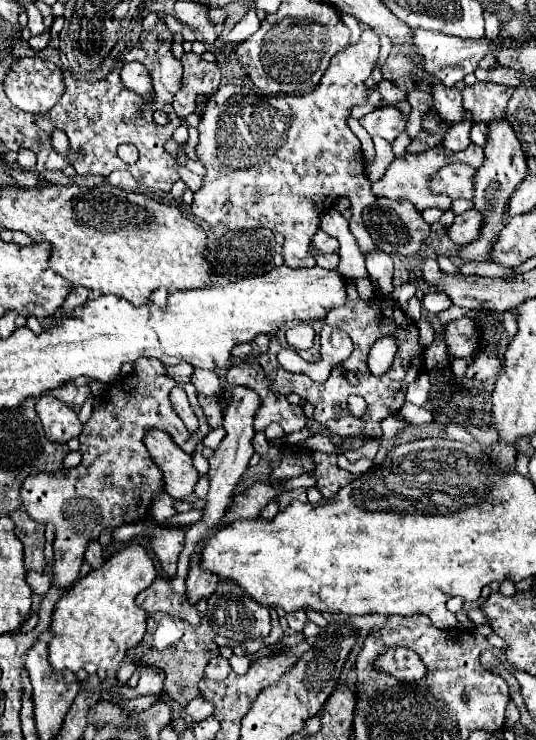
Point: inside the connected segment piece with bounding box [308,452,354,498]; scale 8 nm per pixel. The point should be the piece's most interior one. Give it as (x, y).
(330, 478)

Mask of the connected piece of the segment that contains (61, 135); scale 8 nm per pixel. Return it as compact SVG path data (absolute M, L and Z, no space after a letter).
M55 130L52 133L51 140L52 146L55 150L63 155L68 154L69 140L63 131Z

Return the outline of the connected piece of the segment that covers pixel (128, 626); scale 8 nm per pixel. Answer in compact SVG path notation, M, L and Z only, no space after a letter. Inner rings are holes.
M132 544L132 546L124 548L122 552L114 554L100 570L92 570L88 576L78 580L54 606L54 614L52 614L52 622L50 622L52 638L48 642L48 660L50 660L52 668L56 672L60 672L60 670L78 672L80 668L84 668L84 664L92 662L100 670L118 670L126 652L132 646L136 646L146 632L148 616L144 610L140 610L134 604L134 600L142 590L146 590L154 582L154 578L156 578L156 568L154 568L152 558L148 556L148 552L142 546Z

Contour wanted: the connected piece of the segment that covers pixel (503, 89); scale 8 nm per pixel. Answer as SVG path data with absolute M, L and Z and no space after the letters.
M476 82L462 90L464 108L472 114L474 122L490 124L496 118L502 118L506 104L512 98L512 86L502 86L494 82Z

